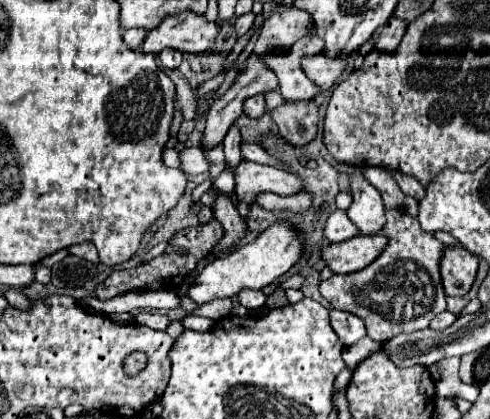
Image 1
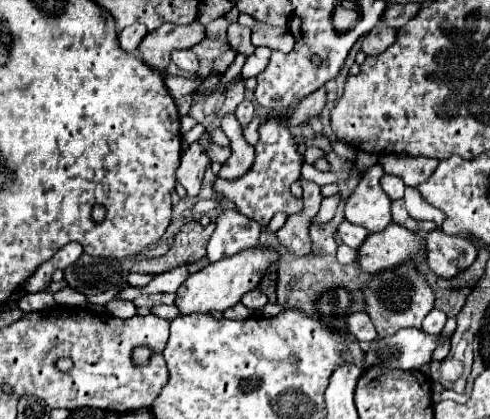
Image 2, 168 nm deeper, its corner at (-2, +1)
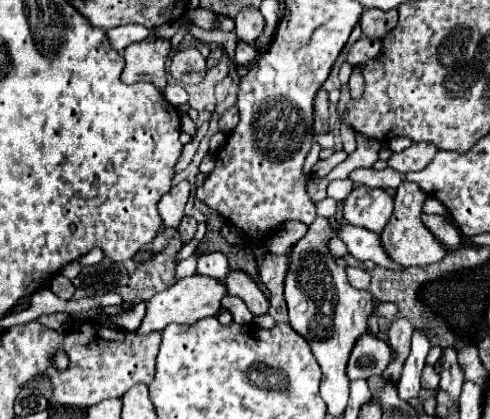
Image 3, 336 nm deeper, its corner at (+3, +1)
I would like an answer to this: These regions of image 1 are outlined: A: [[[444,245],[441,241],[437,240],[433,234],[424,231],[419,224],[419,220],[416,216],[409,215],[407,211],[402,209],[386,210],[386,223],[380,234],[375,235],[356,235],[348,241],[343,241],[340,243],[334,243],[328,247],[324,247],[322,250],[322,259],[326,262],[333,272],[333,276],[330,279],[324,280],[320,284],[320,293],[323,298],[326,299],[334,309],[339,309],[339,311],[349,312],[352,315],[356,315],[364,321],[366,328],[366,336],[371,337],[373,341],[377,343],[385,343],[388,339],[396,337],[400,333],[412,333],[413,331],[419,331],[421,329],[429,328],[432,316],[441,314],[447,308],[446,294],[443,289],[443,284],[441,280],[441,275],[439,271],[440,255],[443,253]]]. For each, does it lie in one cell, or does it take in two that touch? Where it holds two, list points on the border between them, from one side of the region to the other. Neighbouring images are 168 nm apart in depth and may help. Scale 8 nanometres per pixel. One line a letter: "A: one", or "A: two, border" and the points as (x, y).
A: two, border (381, 233), (387, 237), (388, 242), (367, 266), (354, 272), (334, 274)

